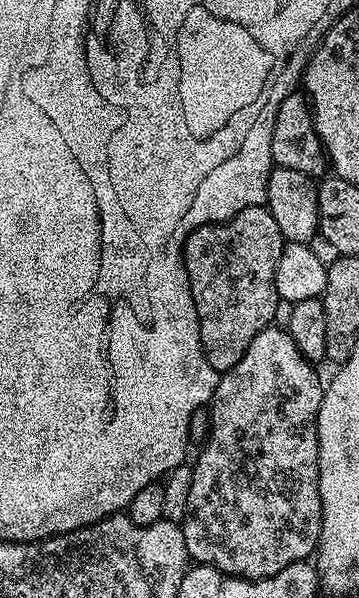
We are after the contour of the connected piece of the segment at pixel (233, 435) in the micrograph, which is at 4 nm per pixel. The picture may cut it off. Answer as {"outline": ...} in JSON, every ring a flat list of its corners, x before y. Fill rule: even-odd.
{"outline":[[270,326,265,328,247,346,243,358,229,372,220,373,217,389,211,398,213,417,207,420,209,435,204,441,201,453,197,456,197,464,192,465,193,481,191,482,191,498,189,499,189,514,181,524,181,533,189,551,190,561,206,564,226,572,228,576,239,576,247,580,265,580,268,576,279,574,292,564,308,561,317,551,321,543,321,475,317,469,317,415,323,402,323,380,317,377,314,361,309,360,295,346,291,334,284,327]]}

